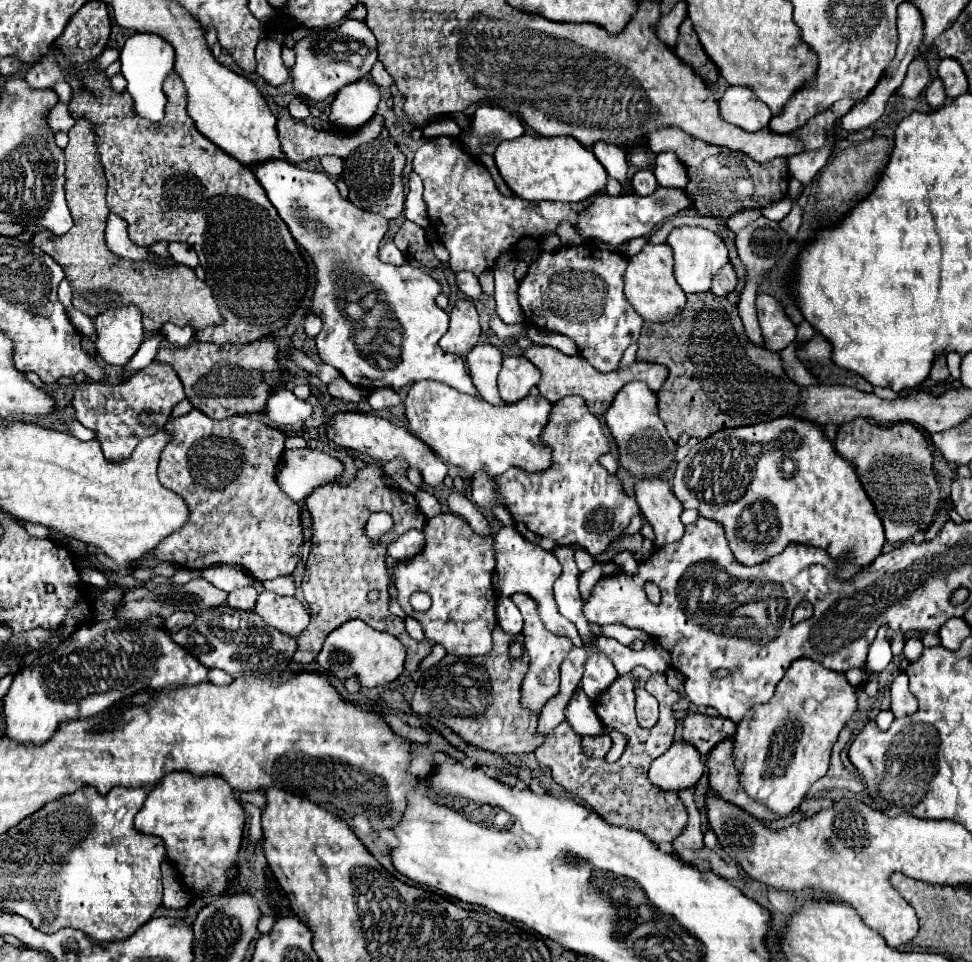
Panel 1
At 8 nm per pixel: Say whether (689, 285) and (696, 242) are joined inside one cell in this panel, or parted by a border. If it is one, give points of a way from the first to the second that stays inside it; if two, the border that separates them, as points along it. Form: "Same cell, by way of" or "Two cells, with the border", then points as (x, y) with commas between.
Same cell, by way of (699, 264)

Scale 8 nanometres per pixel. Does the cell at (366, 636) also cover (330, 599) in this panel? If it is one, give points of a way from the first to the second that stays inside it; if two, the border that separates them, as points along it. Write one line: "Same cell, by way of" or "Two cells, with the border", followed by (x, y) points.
Two cells, with the border (314, 665), (326, 637), (334, 629), (346, 623), (346, 621), (361, 619), (375, 629)

